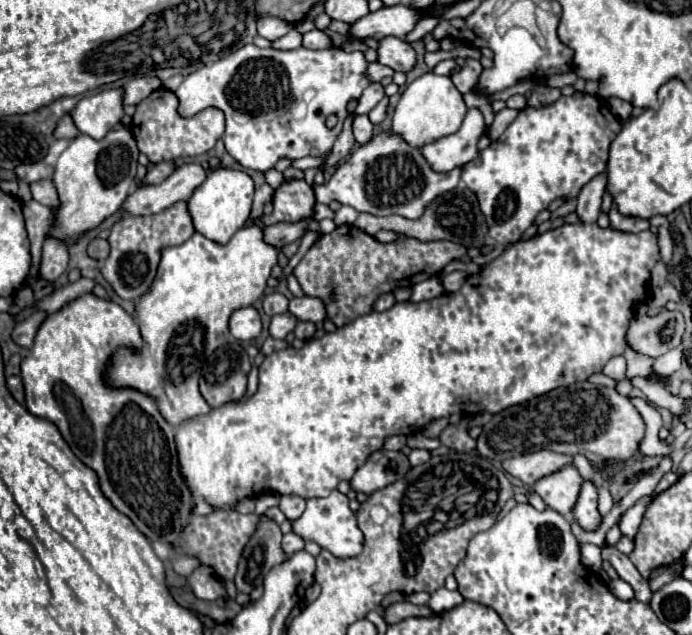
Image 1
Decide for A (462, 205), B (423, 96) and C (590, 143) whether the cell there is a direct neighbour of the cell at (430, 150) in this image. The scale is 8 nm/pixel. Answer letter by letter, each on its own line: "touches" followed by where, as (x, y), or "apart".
A: apart
B: touches (446, 135)
C: touches (474, 163)

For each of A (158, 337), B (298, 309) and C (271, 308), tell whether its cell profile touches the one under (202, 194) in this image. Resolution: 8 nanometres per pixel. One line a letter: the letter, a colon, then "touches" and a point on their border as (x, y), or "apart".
A: touches (215, 241)
B: apart
C: apart

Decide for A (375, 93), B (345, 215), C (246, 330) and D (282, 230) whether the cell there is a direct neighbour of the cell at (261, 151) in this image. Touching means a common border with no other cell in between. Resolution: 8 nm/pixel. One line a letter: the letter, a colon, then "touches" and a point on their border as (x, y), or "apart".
A: touches (363, 90)
B: apart
C: apart
D: apart

